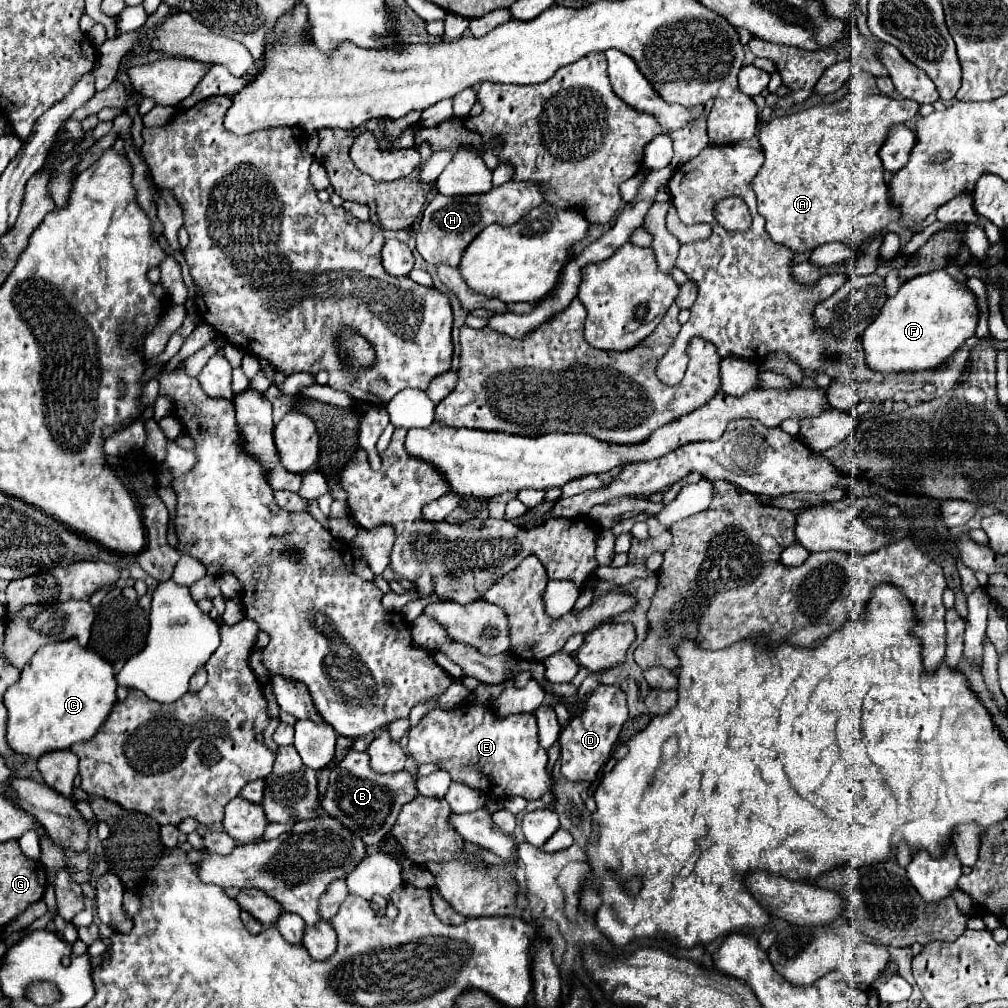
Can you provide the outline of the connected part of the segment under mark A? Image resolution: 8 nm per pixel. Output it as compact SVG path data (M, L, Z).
M849 92L839 102L767 122L759 130L765 162L753 178L753 190L771 240L793 252L809 252L827 242L845 242L857 252L863 242L885 232L897 220L897 210L889 206L877 150L889 126L911 120L917 110L913 100Z

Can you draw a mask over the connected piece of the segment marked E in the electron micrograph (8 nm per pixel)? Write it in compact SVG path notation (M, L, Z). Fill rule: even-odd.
M465 704L455 710L431 710L421 722L409 730L407 752L419 762L441 760L441 768L451 774L455 782L465 782L477 788L483 794L495 796L521 796L525 800L537 800L553 790L553 776L547 770L547 750L539 744L537 734L537 718L533 714L513 714L507 718L499 718L491 708L481 704Z

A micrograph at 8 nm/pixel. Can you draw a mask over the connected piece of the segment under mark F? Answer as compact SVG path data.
M933 270L907 280L893 298L887 298L879 316L863 334L867 366L875 372L919 372L943 364L967 338L975 336L979 304L969 286L957 282L947 270Z

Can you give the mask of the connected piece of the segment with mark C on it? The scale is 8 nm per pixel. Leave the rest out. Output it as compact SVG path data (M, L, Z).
M77 640L43 646L21 670L19 682L5 692L9 748L15 754L39 760L47 752L67 750L75 742L93 738L117 702L115 690L111 664L93 650L79 646Z

